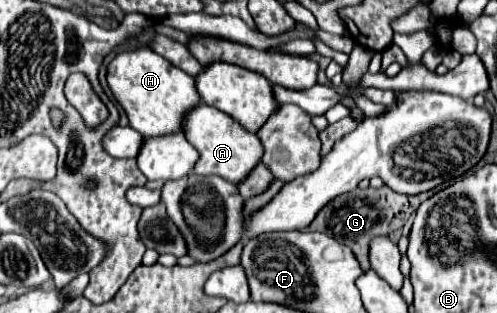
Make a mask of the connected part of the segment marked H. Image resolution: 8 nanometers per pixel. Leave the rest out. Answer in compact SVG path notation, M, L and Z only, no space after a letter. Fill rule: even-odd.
M146 47L130 53L120 53L108 65L108 85L118 103L126 109L130 127L146 139L182 133L186 115L202 103L200 93L194 87L194 77L186 75L182 69L174 67Z

